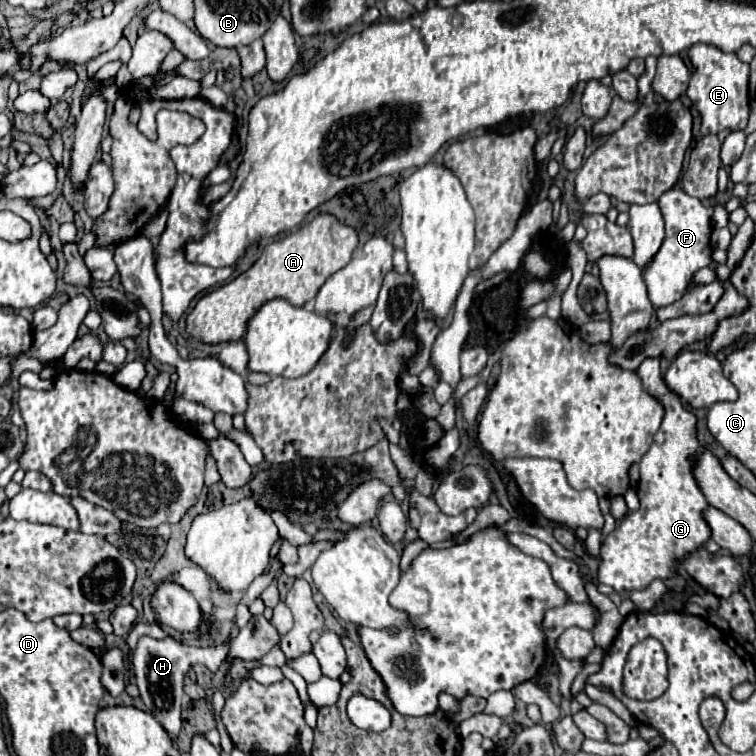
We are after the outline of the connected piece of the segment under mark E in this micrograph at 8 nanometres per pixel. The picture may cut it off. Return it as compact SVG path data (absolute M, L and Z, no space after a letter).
M694 44L688 50L694 74L688 86L688 98L702 116L702 134L718 134L722 130L744 130L748 122L748 64L740 62L736 54L726 54L716 46Z

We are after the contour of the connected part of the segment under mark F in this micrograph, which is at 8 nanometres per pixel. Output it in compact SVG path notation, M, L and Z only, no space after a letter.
M672 188L666 194L662 194L662 198L658 200L660 212L664 216L664 224L666 224L666 238L662 242L662 248L658 250L658 254L654 256L654 262L650 262L650 266L644 270L644 282L648 288L648 298L652 302L654 308L664 308L672 302L676 302L678 298L682 298L682 294L686 292L692 274L704 266L708 266L712 262L710 254L710 232L712 232L712 220L708 214L708 208L698 200L688 196L684 190L680 188Z

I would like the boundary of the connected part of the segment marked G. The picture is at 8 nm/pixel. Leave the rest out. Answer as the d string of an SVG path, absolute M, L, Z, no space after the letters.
M646 358L636 368L636 374L644 390L664 406L664 420L650 450L640 460L640 508L626 514L602 540L598 582L612 586L616 592L644 590L652 580L676 578L684 556L698 552L706 546L706 540L710 540L710 526L704 520L708 502L694 476L694 456L702 452L696 438L696 416L692 410L686 410L682 400L664 384L658 358Z

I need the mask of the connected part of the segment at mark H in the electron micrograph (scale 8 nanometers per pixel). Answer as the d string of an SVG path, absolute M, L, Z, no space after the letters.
M144 636L138 640L138 646L134 650L132 656L132 666L136 672L136 684L140 690L140 698L144 702L144 706L148 708L148 712L164 726L164 730L168 732L170 740L176 742L178 734L180 734L180 712L182 712L182 682L184 682L184 674L188 674L190 666L195 664L205 665L212 673L218 672L220 664L224 662L226 654L228 654L230 644L220 644L220 646L206 646L206 648L198 648L198 646L186 646L174 638L164 638L164 640L156 640L150 636Z

